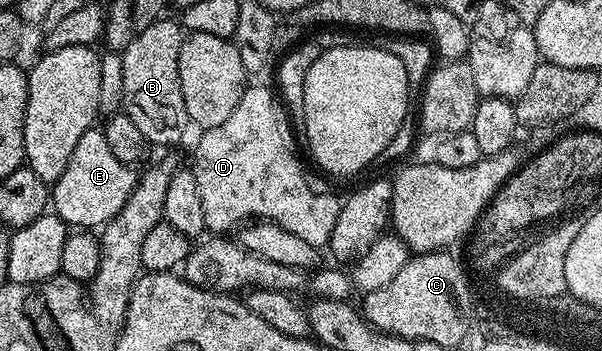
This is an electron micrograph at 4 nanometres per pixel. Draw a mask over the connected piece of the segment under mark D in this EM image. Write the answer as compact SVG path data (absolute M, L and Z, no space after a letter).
M249 85L229 118L218 124L218 128L199 135L190 169L198 180L206 227L212 232L228 232L231 226L236 228L249 220L267 220L277 222L309 244L327 247L334 224L338 224L341 199L319 194L308 183L296 155L290 115L277 95L269 90Z

